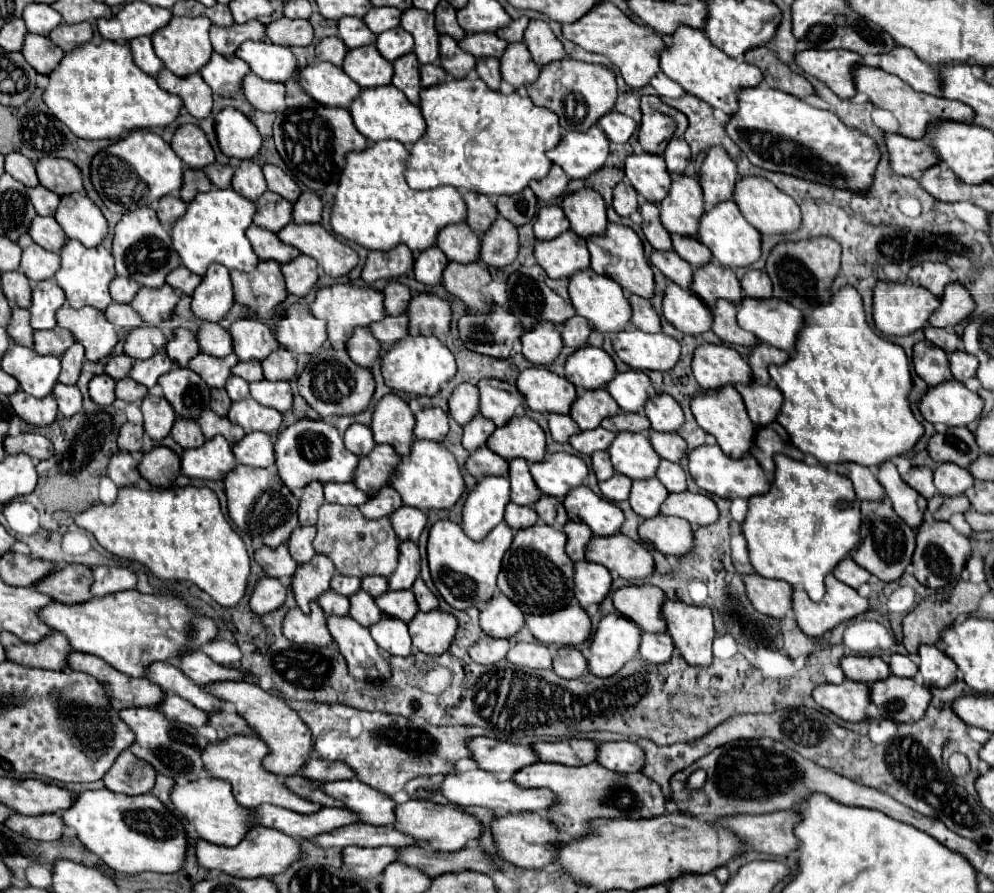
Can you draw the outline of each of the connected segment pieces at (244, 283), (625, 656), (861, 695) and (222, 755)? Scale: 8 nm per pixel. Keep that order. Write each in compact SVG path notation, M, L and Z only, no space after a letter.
M260 261L250 273L230 271L236 303L248 307L256 319L270 321L288 291L278 261Z
M618 613L606 615L592 635L588 669L596 677L616 675L630 659L638 655L642 631Z
M844 681L842 685L832 685L832 683L818 685L812 697L820 707L832 711L836 717L850 723L866 721L868 719L866 709L872 703L870 687L866 683L854 683L854 681Z
M230 735L224 741L208 743L200 753L202 753L204 771L212 777L228 781L232 785L232 793L234 793L236 801L246 809L254 809L262 803L284 807L284 809L290 809L296 813L312 813L312 811L320 809L320 805L310 803L310 801L294 795L292 791L286 791L286 785L278 783L278 777L262 767L262 759L266 757L268 747L264 747L262 739L258 739L254 735Z

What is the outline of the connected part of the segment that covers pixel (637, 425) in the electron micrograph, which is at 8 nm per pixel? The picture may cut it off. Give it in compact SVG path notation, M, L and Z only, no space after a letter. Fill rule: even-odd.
M620 411L618 415L604 419L602 427L608 429L608 431L614 431L614 433L620 433L620 431L640 433L640 431L650 429L650 421L644 413L624 413L624 411Z

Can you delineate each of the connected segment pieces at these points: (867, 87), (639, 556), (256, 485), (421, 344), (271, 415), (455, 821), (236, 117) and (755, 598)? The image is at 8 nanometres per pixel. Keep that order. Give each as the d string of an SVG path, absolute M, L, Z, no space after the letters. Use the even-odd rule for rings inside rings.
M856 65L852 69L852 77L854 77L854 85L856 91L864 93L870 103L874 107L880 109L888 109L900 123L900 135L910 137L910 139L922 139L924 137L924 129L932 119L954 119L954 121L972 121L972 109L962 103L962 101L952 101L952 99L944 99L944 97L936 97L936 95L928 95L928 93L918 93L912 87L906 87L906 83L902 83L902 79L898 79L896 75L890 75L878 67L870 67L870 65Z
M626 535L592 537L586 547L586 559L616 571L622 579L646 579L656 571L652 553Z
M238 465L224 479L224 487L228 497L228 515L242 533L248 533L252 539L264 543L270 549L288 543L292 531L298 525L298 499L282 483L274 465L268 469Z
M412 337L398 341L392 351L382 357L382 375L390 389L434 397L444 383L454 379L456 375L456 361L450 349L436 337Z
M252 397L232 403L232 407L228 411L228 419L232 423L240 425L246 433L250 433L250 431L274 433L282 425L282 413L256 403Z
M406 801L396 805L394 809L396 821L394 829L404 831L404 835L410 835L412 839L420 839L428 843L434 851L458 851L462 849L470 839L476 839L480 835L480 825L474 817L466 815L462 809L454 809L450 805L436 805L432 801Z
M230 107L216 115L216 135L220 151L230 159L254 159L262 147L262 135L256 125Z
M746 575L744 577L748 599L754 607L774 619L782 619L792 611L792 587L786 581L762 579L760 575Z

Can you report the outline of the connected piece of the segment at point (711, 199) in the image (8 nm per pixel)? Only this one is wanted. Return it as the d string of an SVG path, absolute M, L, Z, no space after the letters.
M712 147L700 171L706 207L710 209L722 201L730 201L734 197L736 181L738 181L736 163L728 157L728 153L722 147Z

